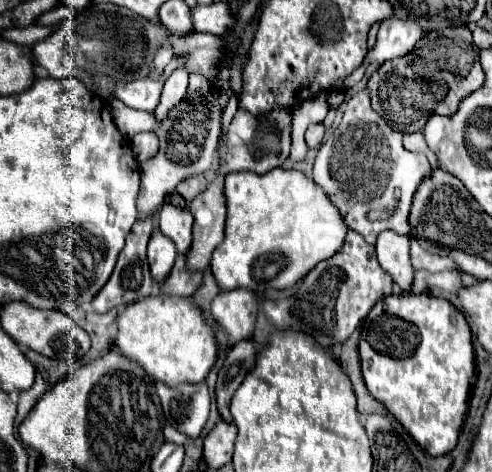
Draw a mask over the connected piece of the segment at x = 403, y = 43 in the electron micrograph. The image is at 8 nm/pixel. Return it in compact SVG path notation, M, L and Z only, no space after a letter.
M390 16L380 22L378 40L374 50L368 54L368 62L388 62L398 56L406 56L414 44L424 36L424 28L416 20L402 20Z

